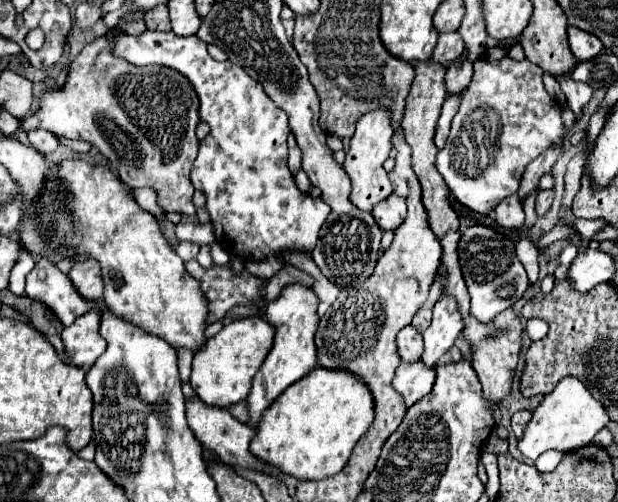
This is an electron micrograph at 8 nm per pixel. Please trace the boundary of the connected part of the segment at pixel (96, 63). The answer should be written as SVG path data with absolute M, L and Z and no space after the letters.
M98 37L88 43L82 53L70 63L68 77L62 89L46 91L40 97L38 109L22 123L27 133L32 129L46 129L56 137L84 139L100 149L100 153L116 169L118 177L132 187L152 187L158 193L158 203L164 211L178 211L186 217L194 217L194 185L190 181L190 169L198 153L196 125L198 95L186 77L170 67L134 67L124 59L110 53L108 37Z

